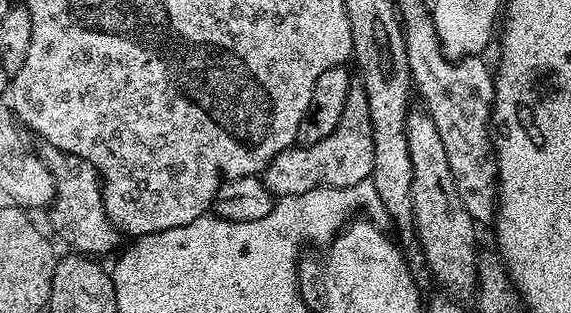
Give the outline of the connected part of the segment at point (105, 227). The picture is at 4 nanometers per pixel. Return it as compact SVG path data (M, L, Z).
M41 143L38 151L56 182L56 199L50 205L50 213L58 227L69 228L64 236L65 242L72 247L69 249L93 258L104 258L100 256L107 252L115 253L121 247L122 233L113 226L106 212L104 185L97 168L86 162L86 158L58 150L53 144Z

